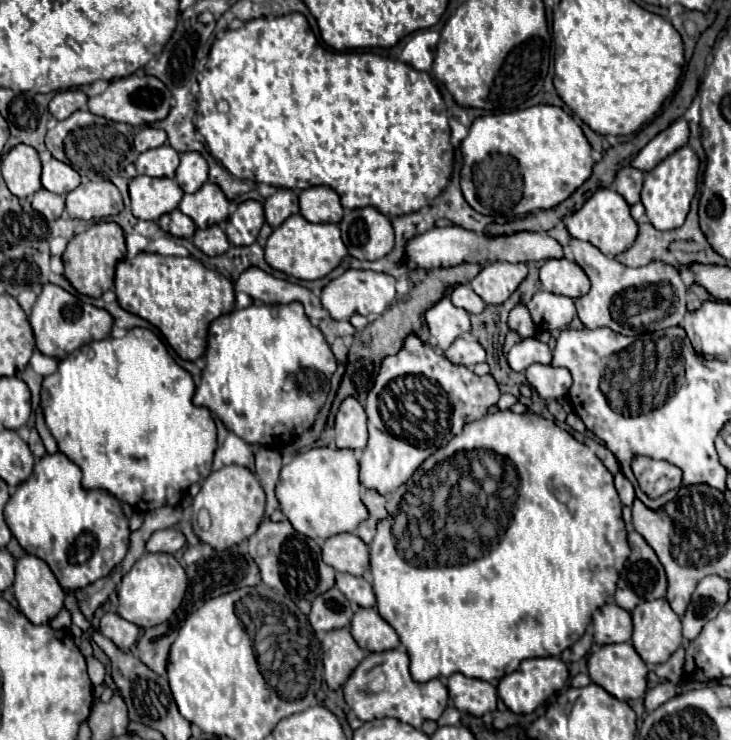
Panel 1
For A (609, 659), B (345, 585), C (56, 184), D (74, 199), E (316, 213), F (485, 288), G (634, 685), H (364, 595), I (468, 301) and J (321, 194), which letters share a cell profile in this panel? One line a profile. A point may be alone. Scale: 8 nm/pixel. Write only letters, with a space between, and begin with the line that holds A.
A G
B H
C
D
E J
F
I

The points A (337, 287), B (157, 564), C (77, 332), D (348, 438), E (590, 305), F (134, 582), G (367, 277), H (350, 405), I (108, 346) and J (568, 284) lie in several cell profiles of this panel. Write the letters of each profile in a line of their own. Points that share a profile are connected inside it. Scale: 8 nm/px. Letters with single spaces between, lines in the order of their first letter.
A G
B F
C
D H
E
I
J

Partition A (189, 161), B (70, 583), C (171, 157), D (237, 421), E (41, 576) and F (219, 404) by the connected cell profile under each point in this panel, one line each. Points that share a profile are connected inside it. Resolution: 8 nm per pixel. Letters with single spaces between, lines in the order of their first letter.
A
B
C
D F
E

